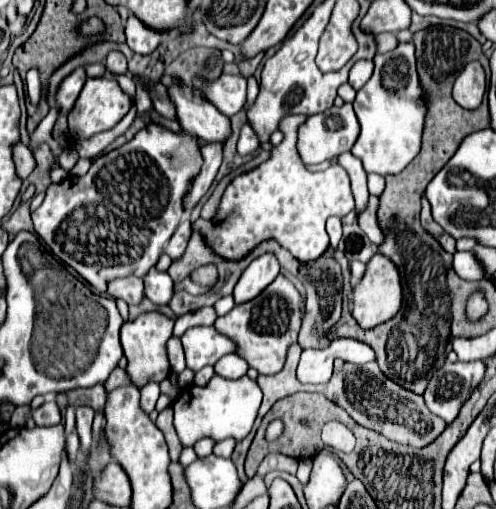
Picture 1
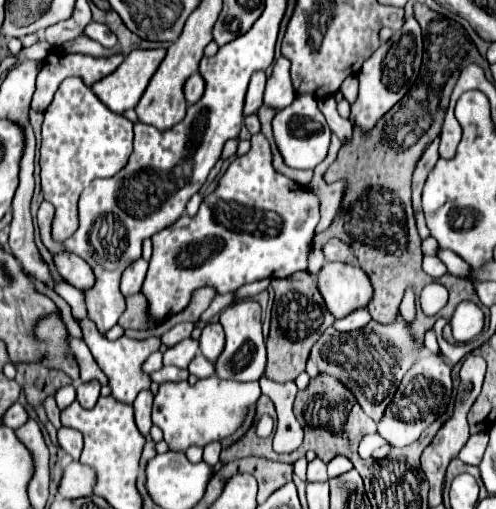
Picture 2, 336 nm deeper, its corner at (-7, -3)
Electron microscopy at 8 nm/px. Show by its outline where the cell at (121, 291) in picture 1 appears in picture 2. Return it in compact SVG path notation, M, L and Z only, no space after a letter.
M57 253L57 255L53 255L53 259L59 269L59 275L65 277L69 285L83 289L83 291L93 287L93 281L95 281L93 269L89 269L89 265L81 257L77 257L73 253Z

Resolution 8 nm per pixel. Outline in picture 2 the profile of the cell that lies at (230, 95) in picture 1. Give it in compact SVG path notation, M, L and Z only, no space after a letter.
M193 73L189 77L189 81L185 83L185 97L187 97L187 103L197 103L205 93L205 81L199 73Z

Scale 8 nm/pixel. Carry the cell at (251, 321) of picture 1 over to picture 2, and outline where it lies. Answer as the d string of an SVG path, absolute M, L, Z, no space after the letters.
M211 321L203 327L203 333L201 333L201 339L199 339L199 345L201 345L201 353L213 363L217 361L217 357L221 355L221 349L225 347L225 333L223 333L223 327L219 321Z

